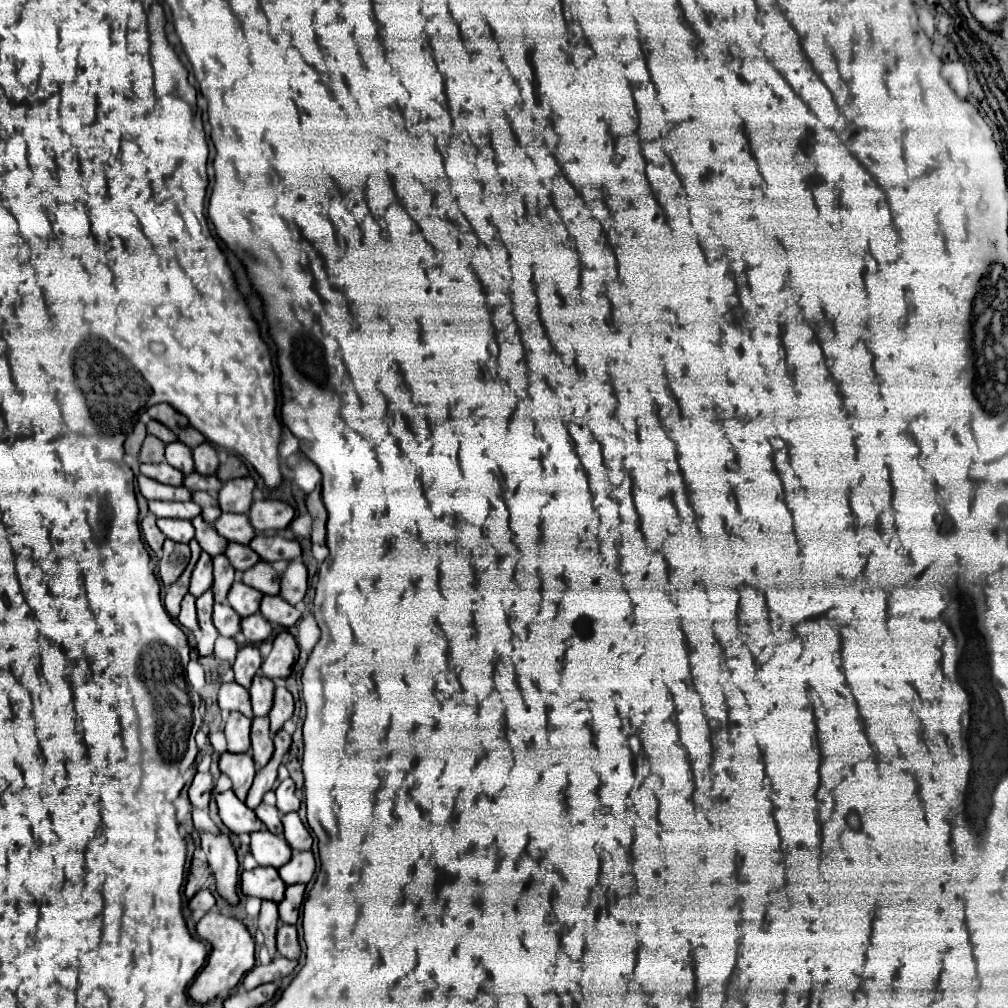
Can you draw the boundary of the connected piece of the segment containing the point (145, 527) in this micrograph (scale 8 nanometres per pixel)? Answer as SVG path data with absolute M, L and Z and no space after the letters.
M148 514L144 520L142 520L142 534L144 540L146 540L146 544L154 550L154 552L158 552L160 548L162 548L162 544L164 544L164 540L166 540L166 536L160 532L160 528L156 526L156 516L152 516L152 514Z

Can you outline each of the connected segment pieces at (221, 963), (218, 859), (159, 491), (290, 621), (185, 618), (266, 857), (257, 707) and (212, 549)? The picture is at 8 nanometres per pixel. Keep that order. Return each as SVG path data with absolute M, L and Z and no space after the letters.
M208 912L196 926L196 932L202 940L212 944L212 952L210 958L206 962L206 966L202 968L202 972L196 976L196 980L190 986L190 996L196 1002L208 1002L214 996L218 996L220 992L228 992L232 990L242 976L252 970L254 966L254 938L250 936L248 928L236 920L234 916L224 916L220 912Z
M200 832L200 847L206 852L208 864L212 868L212 874L216 878L218 892L230 902L238 902L236 884L238 884L238 856L236 848L230 842L228 834L216 832Z
M138 476L138 488L140 494L146 500L190 500L190 492L188 488L180 486L180 488L172 488L172 486L164 486L156 480L148 480L146 476Z
M264 596L262 604L260 604L260 614L272 622L272 624L280 624L284 628L294 626L300 620L300 610L292 604L288 604L286 600L282 600L280 596Z
M192 594L184 596L182 600L182 610L178 614L178 622L186 626L188 630L196 632L198 630L198 620L196 620L196 598Z
M268 830L252 832L250 836L252 836L250 852L260 866L280 868L290 860L292 848L288 848L288 842L282 836L276 836Z
M256 676L248 692L250 692L254 716L268 716L272 708L272 698L274 698L274 682L264 676Z
M196 516L196 518L192 520L192 524L194 524L194 528L196 528L196 536L194 536L194 538L198 540L198 544L200 544L200 548L202 548L204 552L208 552L210 556L218 556L218 554L224 552L228 540L226 540L226 538L220 538L212 524L206 524L206 522L202 520L202 516Z

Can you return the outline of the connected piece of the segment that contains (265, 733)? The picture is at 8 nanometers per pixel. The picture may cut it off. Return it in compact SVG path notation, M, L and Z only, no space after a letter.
M254 718L252 720L252 758L256 768L264 768L272 758L274 744L268 730L268 718Z

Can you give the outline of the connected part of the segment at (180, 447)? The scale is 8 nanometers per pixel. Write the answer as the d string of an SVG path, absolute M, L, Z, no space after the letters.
M178 440L172 444L166 444L166 462L174 468L178 468L184 474L194 472L194 460L192 460L192 450Z

